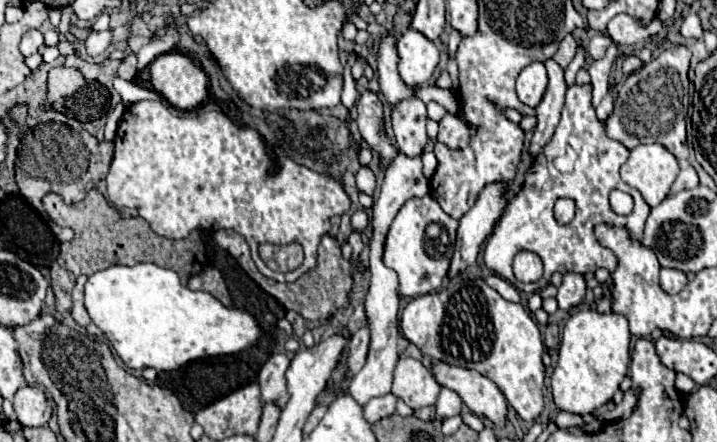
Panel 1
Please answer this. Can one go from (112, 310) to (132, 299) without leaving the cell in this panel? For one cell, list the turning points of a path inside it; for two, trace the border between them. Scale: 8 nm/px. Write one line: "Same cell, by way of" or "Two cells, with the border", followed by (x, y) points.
Same cell, by way of (122, 300)

